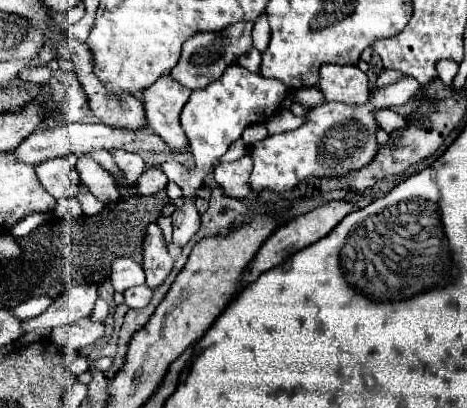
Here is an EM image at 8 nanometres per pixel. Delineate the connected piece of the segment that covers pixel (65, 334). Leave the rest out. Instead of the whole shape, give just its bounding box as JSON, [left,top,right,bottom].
[60,316,104,350]

